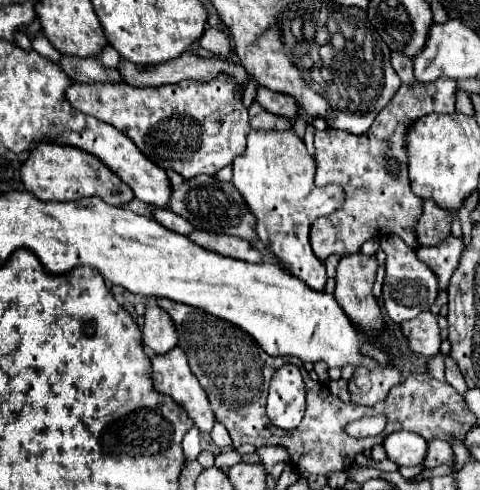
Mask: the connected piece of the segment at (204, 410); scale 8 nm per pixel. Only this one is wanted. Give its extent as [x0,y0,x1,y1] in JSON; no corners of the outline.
[151,347,215,433]

